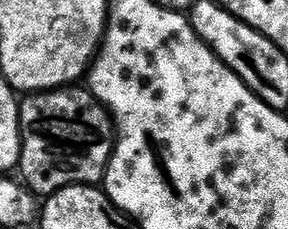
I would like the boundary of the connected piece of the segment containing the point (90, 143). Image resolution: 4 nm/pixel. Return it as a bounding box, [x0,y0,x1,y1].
[19,87,116,195]

